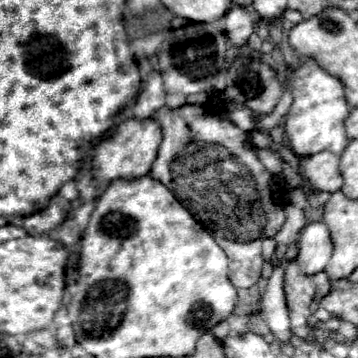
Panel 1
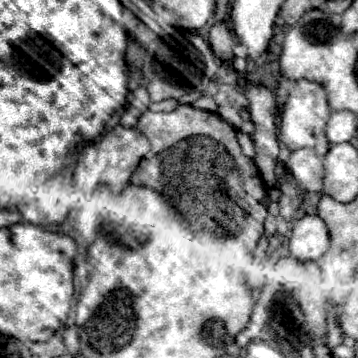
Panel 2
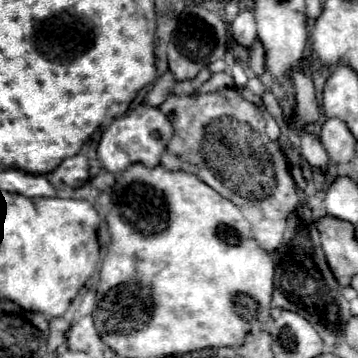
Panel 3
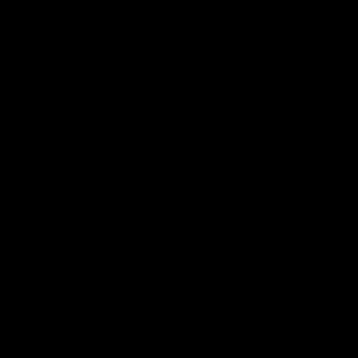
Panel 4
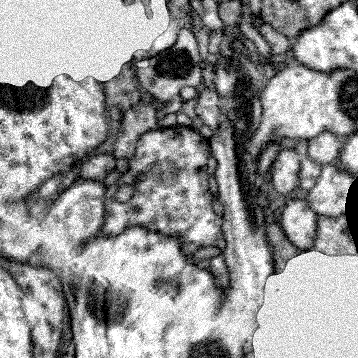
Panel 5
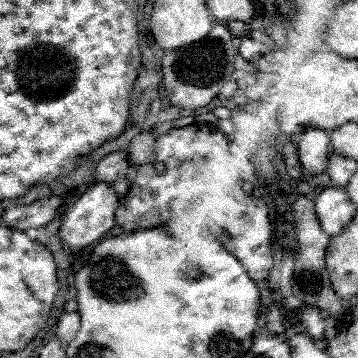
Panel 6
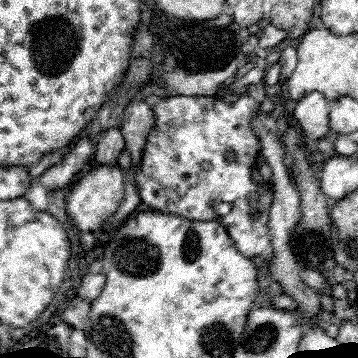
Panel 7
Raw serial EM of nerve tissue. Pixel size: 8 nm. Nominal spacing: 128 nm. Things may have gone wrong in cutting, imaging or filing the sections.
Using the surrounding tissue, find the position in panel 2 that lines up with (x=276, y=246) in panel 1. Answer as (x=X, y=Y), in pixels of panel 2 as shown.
(x=268, y=246)

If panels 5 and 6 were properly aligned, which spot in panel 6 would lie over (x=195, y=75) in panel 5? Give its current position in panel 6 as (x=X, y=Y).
(x=226, y=66)

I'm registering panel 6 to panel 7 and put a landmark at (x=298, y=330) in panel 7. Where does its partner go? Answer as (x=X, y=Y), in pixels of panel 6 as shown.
(x=295, y=356)

